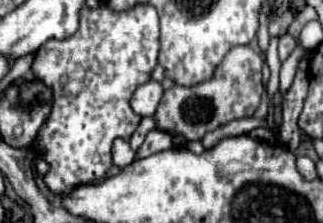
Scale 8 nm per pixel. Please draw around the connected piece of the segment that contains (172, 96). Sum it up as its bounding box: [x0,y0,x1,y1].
[154,46,264,140]

